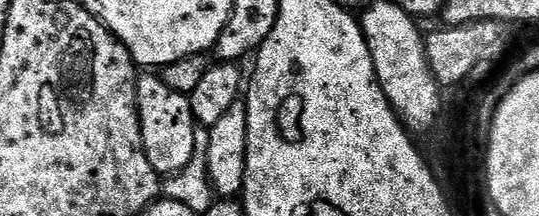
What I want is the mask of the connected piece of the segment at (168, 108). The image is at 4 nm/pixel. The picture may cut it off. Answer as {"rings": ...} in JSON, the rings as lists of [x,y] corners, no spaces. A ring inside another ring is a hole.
{"rings":[[[145,73],[137,80],[137,112],[141,122],[143,149],[147,153],[147,161],[157,170],[158,176],[168,177],[179,174],[192,161],[195,151],[195,133],[199,128],[197,118],[191,113],[189,96],[175,93],[175,89],[163,85],[160,74]]]}

